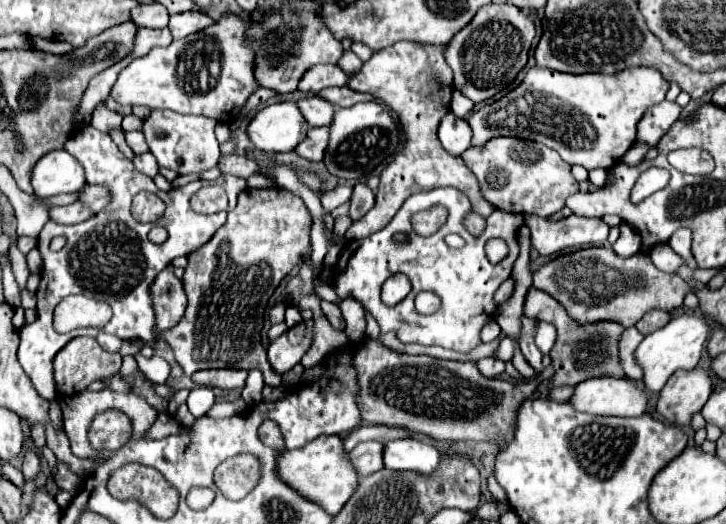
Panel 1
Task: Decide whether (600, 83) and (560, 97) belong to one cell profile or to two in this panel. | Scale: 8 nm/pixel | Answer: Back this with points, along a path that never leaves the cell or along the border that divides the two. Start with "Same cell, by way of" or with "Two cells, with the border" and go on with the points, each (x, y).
Same cell, by way of (580, 87)

